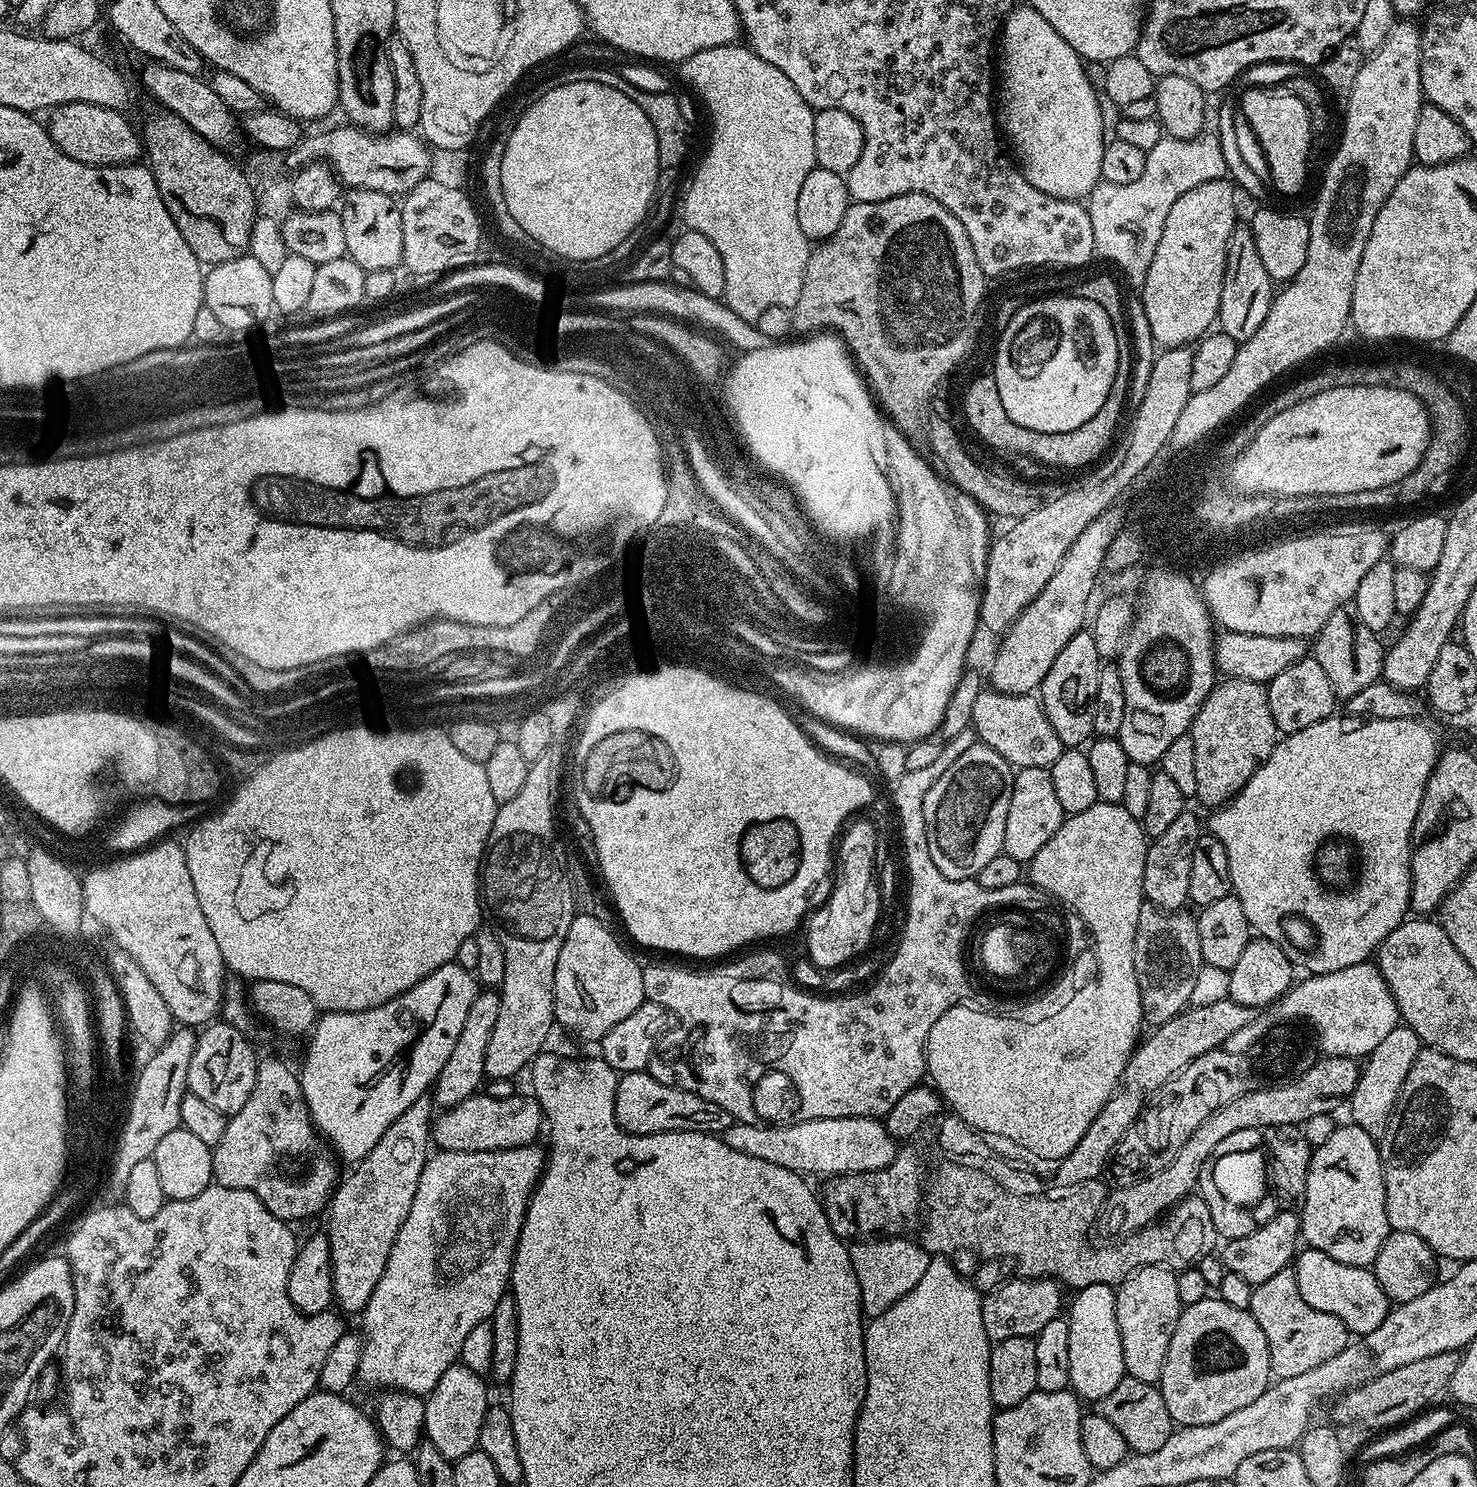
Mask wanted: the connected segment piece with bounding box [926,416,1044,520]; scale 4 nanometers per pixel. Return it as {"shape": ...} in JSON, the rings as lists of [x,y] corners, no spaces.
{"shape":[[[933,417],[934,426],[928,426],[927,445],[942,466],[941,473],[956,487],[977,501],[991,515],[998,514],[1010,519],[1020,519],[1041,507],[1044,503],[1041,490],[1018,478],[1002,472],[986,472],[965,450],[956,433],[957,429],[947,417]]]}

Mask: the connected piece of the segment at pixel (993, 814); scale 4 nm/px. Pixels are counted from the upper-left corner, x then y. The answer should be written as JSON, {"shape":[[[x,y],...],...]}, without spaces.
{"shape":[[[979,742],[970,746],[958,758],[954,758],[942,778],[926,790],[926,798],[922,802],[922,818],[926,830],[926,842],[930,846],[930,858],[934,858],[934,866],[946,874],[946,878],[970,880],[976,877],[978,870],[992,861],[999,852],[1004,851],[1004,835],[1006,834],[1006,810],[1010,810],[1010,794],[1014,769],[996,750]]]}

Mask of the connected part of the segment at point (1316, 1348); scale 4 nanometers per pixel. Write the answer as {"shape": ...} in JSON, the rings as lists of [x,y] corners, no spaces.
{"shape":[[[1292,1266],[1278,1270],[1278,1274],[1253,1287],[1248,1311],[1258,1326],[1262,1326],[1262,1334],[1266,1334],[1272,1375],[1276,1378],[1294,1378],[1294,1374],[1306,1374],[1306,1370],[1322,1366],[1326,1358],[1334,1358],[1334,1354],[1338,1354],[1338,1350],[1350,1342],[1348,1327],[1341,1320],[1334,1318],[1334,1314],[1314,1310],[1314,1306],[1302,1298],[1296,1281],[1296,1269]]]}

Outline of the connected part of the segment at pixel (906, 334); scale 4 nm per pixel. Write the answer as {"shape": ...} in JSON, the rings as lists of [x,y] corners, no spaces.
{"shape":[[[911,192],[882,202],[852,202],[838,230],[811,249],[800,293],[791,307],[793,329],[800,334],[817,330],[835,333],[844,341],[879,403],[888,404],[883,411],[897,428],[915,427],[920,400],[972,340],[977,301],[985,283],[984,271],[962,222],[934,198]]]}

